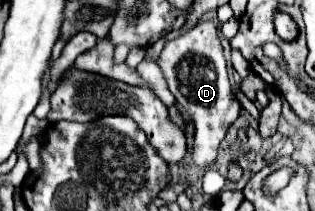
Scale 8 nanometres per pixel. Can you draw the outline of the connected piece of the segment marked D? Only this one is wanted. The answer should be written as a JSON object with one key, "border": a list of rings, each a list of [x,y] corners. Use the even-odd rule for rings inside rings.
{"border":[[[198,21],[198,25],[168,41],[160,53],[160,67],[168,81],[168,89],[176,97],[178,109],[188,115],[194,123],[194,149],[192,161],[206,171],[216,161],[218,145],[224,139],[228,125],[238,117],[240,103],[234,99],[230,91],[230,81],[226,73],[226,59],[218,37],[218,27],[212,21]]]}

